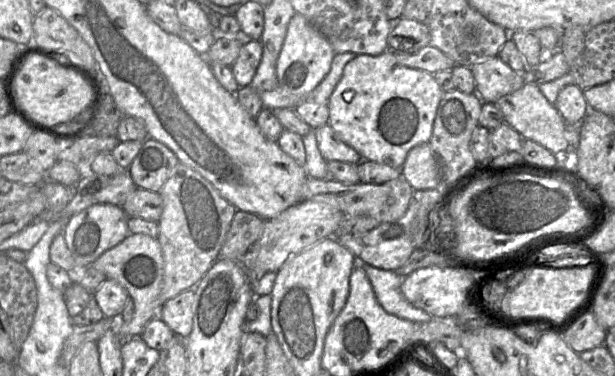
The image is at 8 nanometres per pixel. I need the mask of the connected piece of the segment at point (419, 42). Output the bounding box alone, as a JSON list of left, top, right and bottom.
[388,17,430,53]

